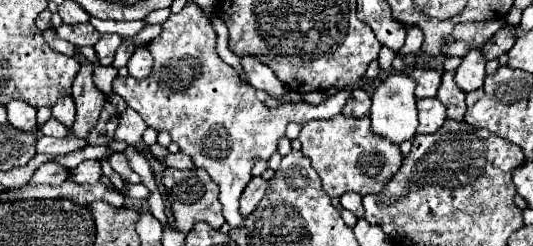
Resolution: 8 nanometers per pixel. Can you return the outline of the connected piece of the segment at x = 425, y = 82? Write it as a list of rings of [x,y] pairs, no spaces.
[[[416,69],[412,73],[416,85],[416,97],[424,99],[424,97],[436,97],[440,81],[442,81],[442,71],[436,69]]]

